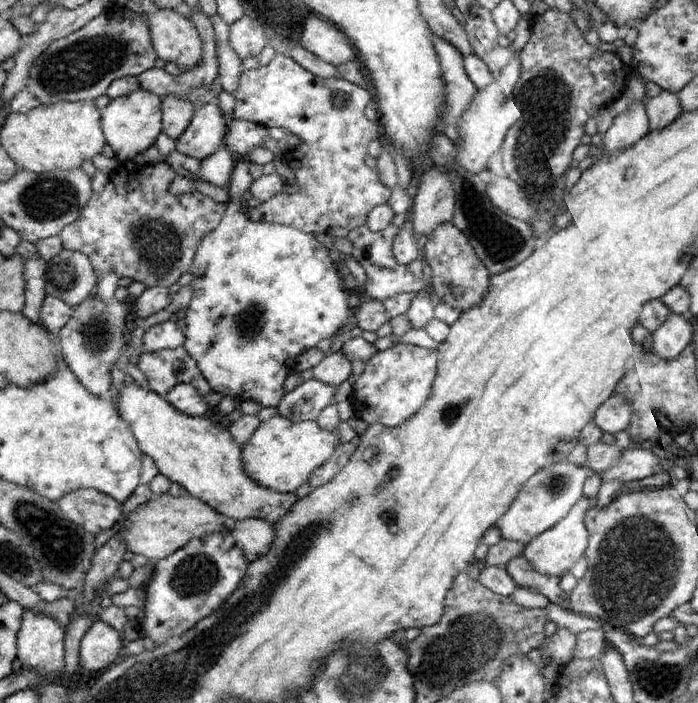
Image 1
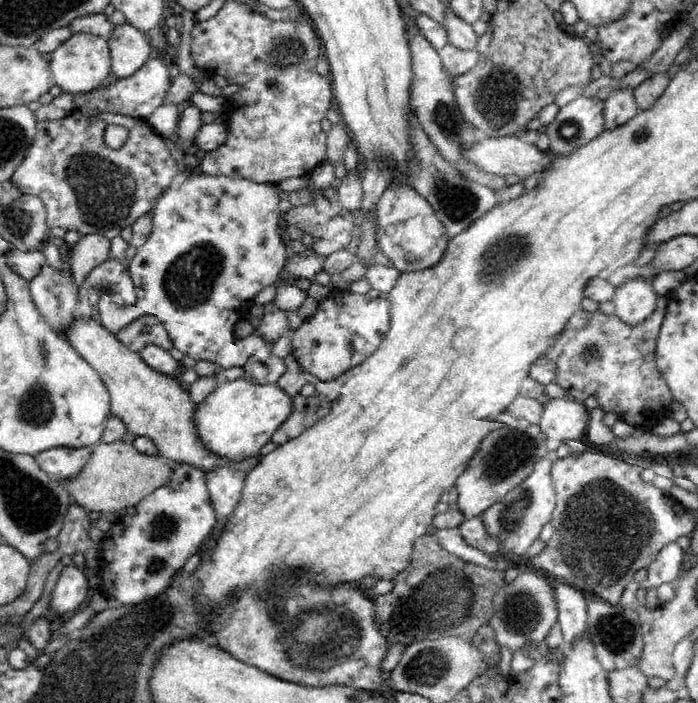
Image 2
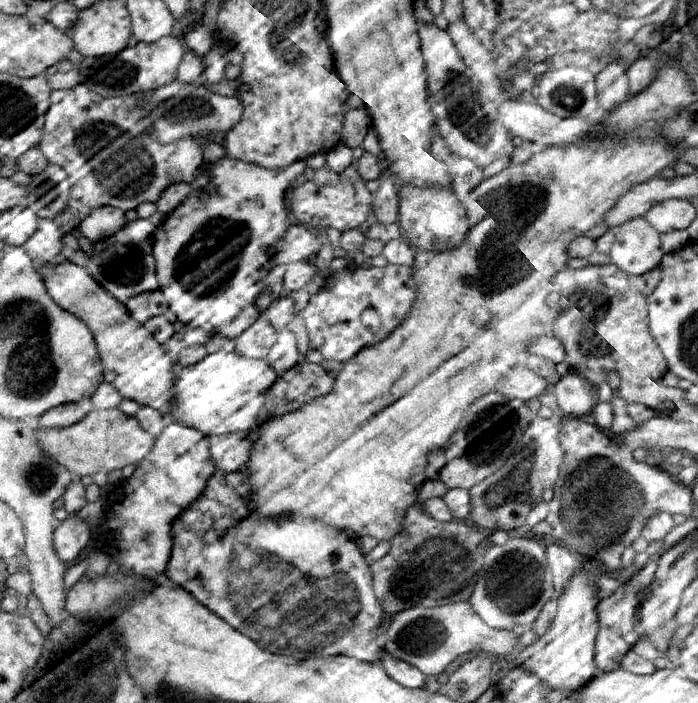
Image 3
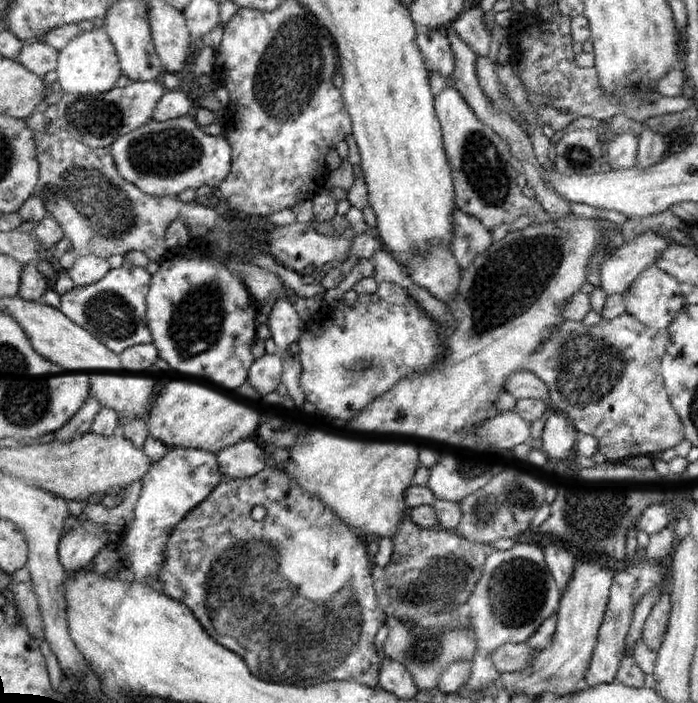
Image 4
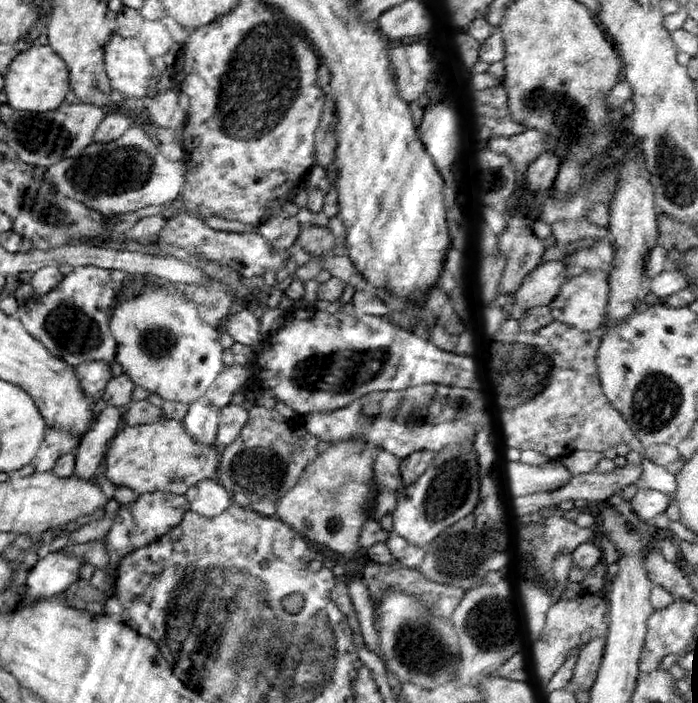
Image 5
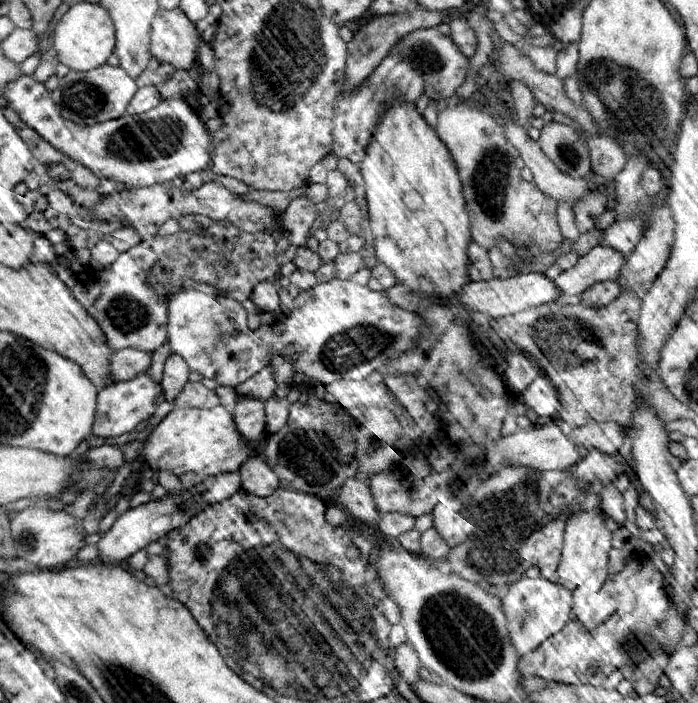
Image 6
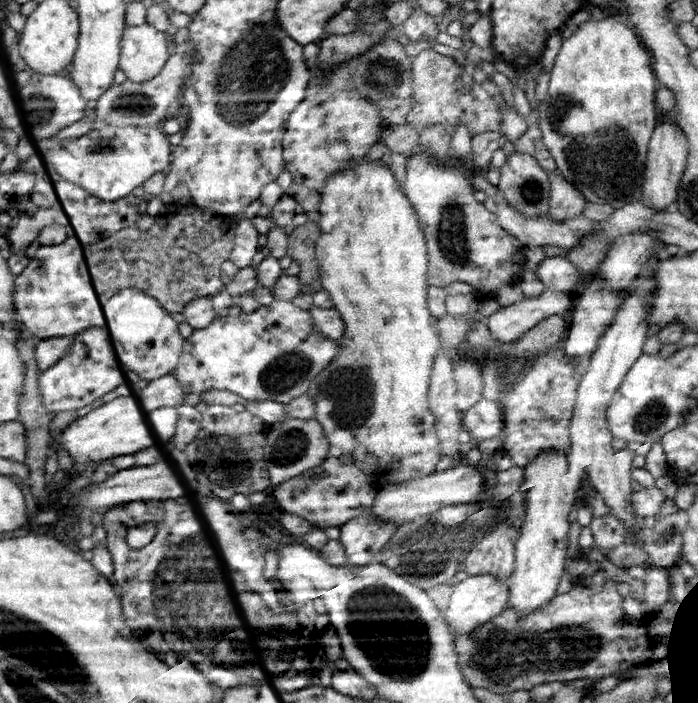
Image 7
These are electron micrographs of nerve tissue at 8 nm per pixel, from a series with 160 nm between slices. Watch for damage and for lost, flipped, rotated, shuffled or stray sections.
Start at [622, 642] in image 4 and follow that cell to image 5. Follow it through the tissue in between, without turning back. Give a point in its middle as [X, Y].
[571, 625]

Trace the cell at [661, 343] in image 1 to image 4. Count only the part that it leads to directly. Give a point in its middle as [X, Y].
[655, 297]

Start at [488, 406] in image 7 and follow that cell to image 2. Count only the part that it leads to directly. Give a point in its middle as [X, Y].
[564, 421]

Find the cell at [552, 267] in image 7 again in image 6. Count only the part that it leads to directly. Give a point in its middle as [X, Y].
[622, 236]

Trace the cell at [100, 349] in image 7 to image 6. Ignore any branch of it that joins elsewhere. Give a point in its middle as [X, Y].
[121, 407]

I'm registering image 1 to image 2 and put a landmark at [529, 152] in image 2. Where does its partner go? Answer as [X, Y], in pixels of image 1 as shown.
[570, 174]

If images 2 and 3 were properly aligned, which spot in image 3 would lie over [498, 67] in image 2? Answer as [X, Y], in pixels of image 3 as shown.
[497, 25]

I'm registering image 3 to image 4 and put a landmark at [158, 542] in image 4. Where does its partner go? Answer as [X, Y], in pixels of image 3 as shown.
[160, 521]

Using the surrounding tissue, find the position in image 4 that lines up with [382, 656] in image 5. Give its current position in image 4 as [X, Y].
[409, 623]

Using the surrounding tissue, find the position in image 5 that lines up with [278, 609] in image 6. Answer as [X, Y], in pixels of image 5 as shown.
[236, 626]

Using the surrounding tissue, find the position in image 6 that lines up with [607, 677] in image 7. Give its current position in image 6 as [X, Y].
[683, 666]

